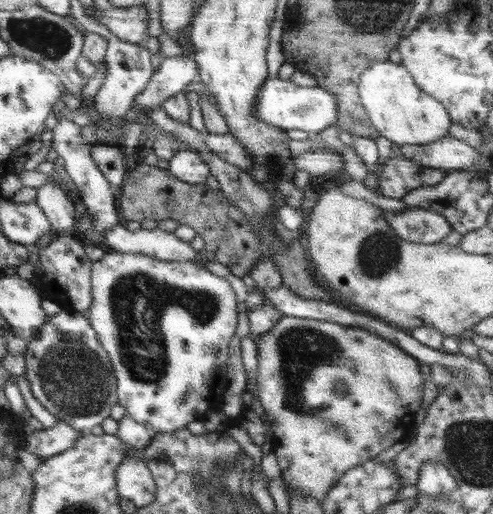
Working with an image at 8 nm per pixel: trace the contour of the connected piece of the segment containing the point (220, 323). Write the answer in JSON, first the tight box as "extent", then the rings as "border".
{"extent":[89,251,237,433],"border":[[[111,251],[100,260],[93,261],[91,268],[91,294],[92,303],[89,309],[89,320],[95,329],[97,338],[102,347],[108,352],[117,379],[116,395],[118,403],[125,408],[126,415],[132,420],[144,424],[151,431],[157,433],[171,433],[186,428],[195,421],[206,421],[209,412],[219,412],[223,408],[223,393],[227,390],[229,378],[227,377],[227,362],[229,362],[229,340],[237,328],[237,296],[231,284],[209,272],[205,266],[199,266],[189,261],[164,261],[143,253],[124,253]]]}

